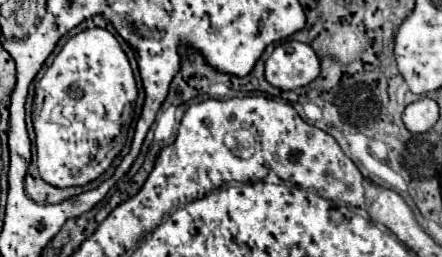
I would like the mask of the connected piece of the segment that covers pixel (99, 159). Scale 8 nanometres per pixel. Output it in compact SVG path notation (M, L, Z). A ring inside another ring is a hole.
M90 28L72 36L58 52L50 68L44 72L42 80L36 84L36 100L40 102L34 104L32 122L36 132L40 176L48 184L58 188L84 186L96 180L104 170L108 170L126 142L126 132L132 122L136 98L138 88L128 58L122 52L120 42L108 30Z

